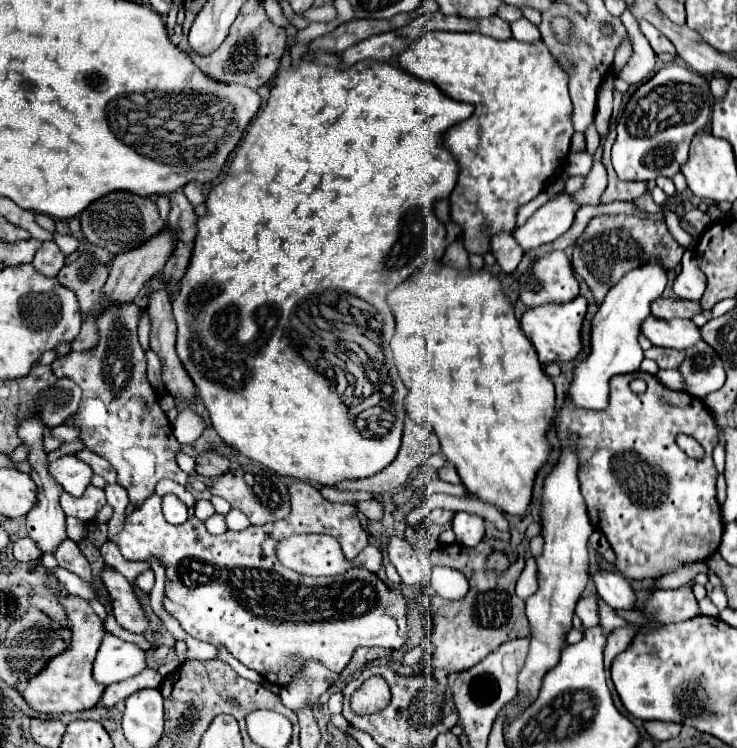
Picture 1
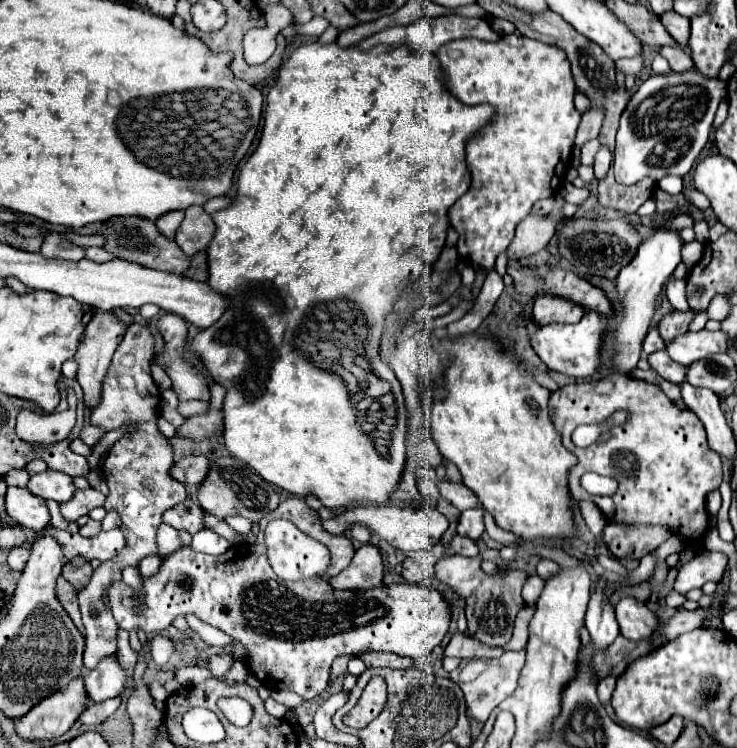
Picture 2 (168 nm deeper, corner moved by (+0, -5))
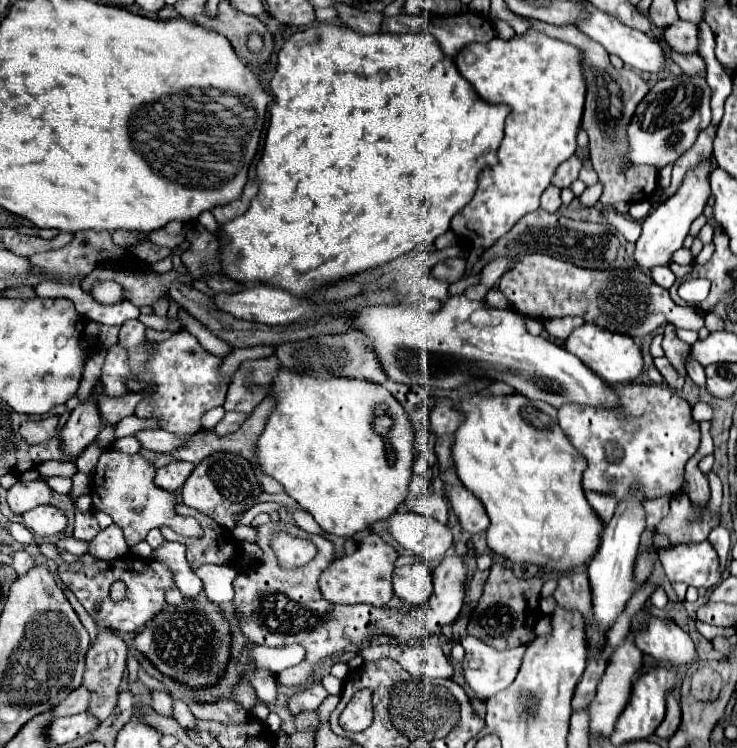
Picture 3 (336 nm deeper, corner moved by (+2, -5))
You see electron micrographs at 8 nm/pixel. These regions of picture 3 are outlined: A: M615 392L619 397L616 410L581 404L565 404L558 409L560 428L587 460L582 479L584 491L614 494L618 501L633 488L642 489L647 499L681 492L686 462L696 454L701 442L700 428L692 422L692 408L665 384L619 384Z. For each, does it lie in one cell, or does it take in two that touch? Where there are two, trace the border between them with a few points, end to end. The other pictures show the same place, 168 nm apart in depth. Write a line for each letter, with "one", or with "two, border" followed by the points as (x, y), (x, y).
A: one

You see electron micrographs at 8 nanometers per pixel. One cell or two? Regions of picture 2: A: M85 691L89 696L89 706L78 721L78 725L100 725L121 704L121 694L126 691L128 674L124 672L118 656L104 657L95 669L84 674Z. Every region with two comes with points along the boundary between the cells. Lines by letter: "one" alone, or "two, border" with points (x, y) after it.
A: two, border (120, 695), (115, 695), (106, 700), (90, 702)

